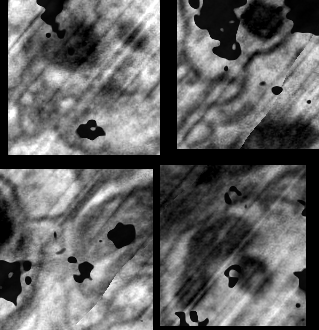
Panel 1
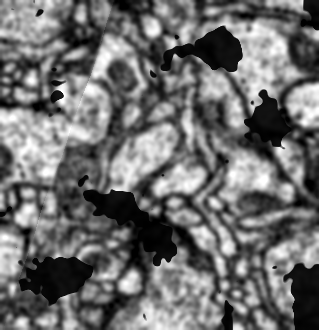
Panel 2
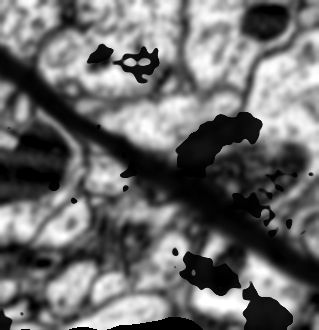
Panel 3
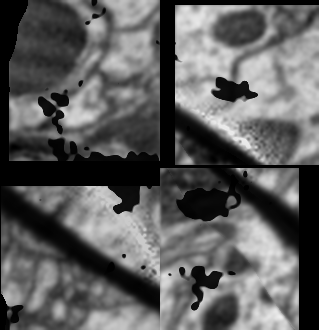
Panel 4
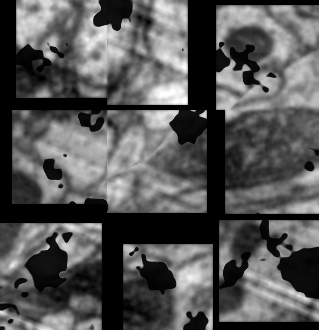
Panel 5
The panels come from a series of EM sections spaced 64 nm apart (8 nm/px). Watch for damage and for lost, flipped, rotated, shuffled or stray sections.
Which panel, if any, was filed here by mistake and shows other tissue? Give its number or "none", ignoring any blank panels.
2

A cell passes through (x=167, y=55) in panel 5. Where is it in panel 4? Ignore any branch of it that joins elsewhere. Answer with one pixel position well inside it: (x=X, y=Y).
(x=203, y=35)

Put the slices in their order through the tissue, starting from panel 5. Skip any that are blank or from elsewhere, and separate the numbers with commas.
5, 4, 3, 1

